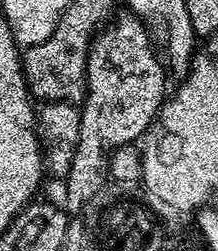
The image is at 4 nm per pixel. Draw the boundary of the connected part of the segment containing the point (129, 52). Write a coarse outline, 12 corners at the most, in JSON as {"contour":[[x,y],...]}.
{"contour":[[139,17],[88,49],[66,209],[83,214],[110,154],[166,100],[166,66]]}

